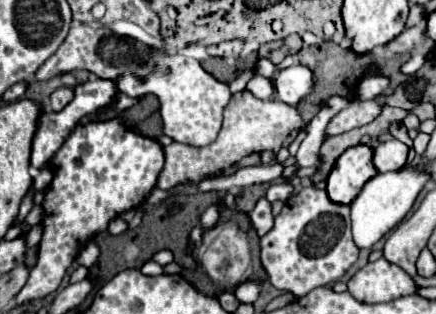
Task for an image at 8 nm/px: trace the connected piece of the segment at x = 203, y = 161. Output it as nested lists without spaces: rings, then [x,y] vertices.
[[[239,91],[231,97],[223,109],[223,127],[219,137],[207,147],[189,147],[183,143],[171,143],[163,147],[165,167],[157,179],[159,189],[173,191],[177,185],[195,185],[203,179],[229,177],[237,169],[251,165],[269,165],[275,161],[275,155],[281,147],[289,147],[299,131],[303,129],[303,119],[295,107],[289,107],[281,101],[263,101],[257,99],[251,91]]]

